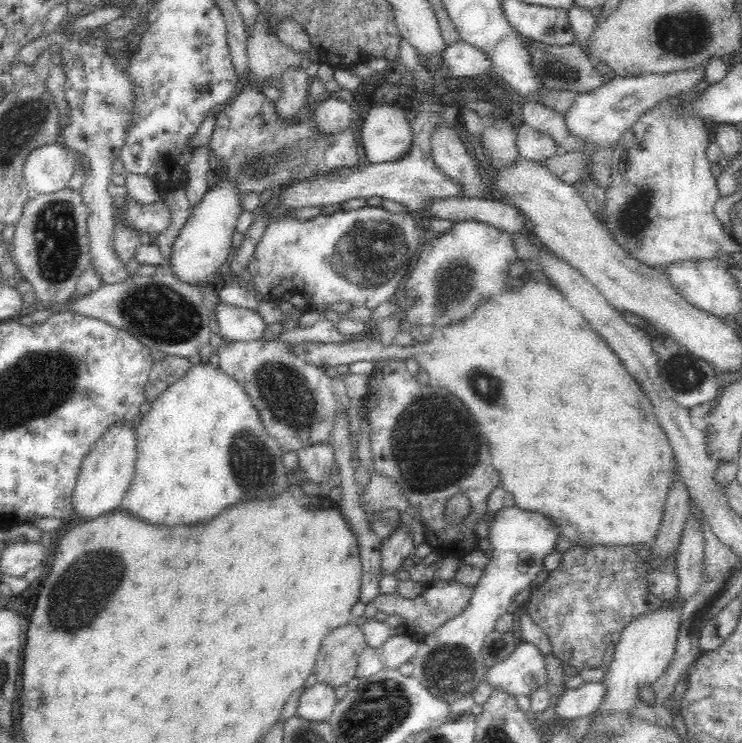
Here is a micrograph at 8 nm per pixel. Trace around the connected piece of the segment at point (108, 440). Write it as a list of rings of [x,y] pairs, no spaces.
[[[135,421],[115,422],[104,430],[92,450],[84,457],[72,496],[72,505],[78,516],[90,520],[119,510],[135,473],[137,444],[134,426]]]

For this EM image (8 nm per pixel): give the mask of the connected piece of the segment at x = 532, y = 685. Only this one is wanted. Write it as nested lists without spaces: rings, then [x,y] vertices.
[[[522,640],[506,660],[487,667],[484,679],[490,688],[517,697],[547,684],[547,670],[540,649]]]

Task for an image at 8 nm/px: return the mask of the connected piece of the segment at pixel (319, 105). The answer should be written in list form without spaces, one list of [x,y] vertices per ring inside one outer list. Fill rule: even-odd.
[[[344,95],[322,98],[316,102],[314,110],[316,129],[324,135],[341,133],[352,120],[352,108],[344,100]]]

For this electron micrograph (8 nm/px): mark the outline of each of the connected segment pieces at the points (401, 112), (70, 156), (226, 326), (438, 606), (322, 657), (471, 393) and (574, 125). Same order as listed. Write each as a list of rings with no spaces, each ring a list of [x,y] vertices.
[[[384,102],[368,110],[360,130],[360,148],[363,147],[370,163],[392,163],[403,158],[411,148],[411,112]]]
[[[61,142],[42,146],[32,152],[23,168],[23,177],[31,193],[50,194],[68,187],[79,161],[76,151]]]
[[[222,303],[213,304],[213,312],[220,327],[219,335],[232,342],[250,342],[262,339],[266,328],[258,311]]]
[[[435,579],[418,595],[416,598],[406,599],[397,592],[379,593],[373,600],[373,605],[380,612],[389,614],[398,614],[406,620],[404,628],[410,629],[412,637],[416,640],[422,640],[428,634],[432,634],[440,626],[443,626],[447,620],[458,616],[470,602],[473,593],[473,587],[462,584],[456,579],[442,580]]]
[[[354,621],[333,629],[323,640],[313,668],[315,677],[330,686],[342,686],[357,676],[357,662],[366,648],[363,628]]]
[[[532,276],[526,278],[524,287],[518,290],[510,290],[502,294],[498,300],[488,300],[482,302],[476,310],[476,314],[468,316],[463,321],[443,326],[435,327],[432,338],[429,342],[413,342],[411,345],[403,346],[395,342],[390,346],[383,346],[378,337],[371,332],[368,335],[359,337],[356,341],[347,343],[297,343],[292,346],[294,355],[306,361],[308,364],[316,366],[340,366],[340,364],[352,364],[358,360],[405,360],[406,358],[416,358],[417,364],[423,368],[424,374],[430,376],[429,384],[440,386],[457,396],[470,410],[470,414],[476,418],[478,432],[482,432],[488,440],[490,449],[491,465],[500,475],[500,487],[510,495],[510,503],[516,508],[525,512],[536,512],[545,518],[553,521],[553,525],[560,532],[560,537],[565,538],[572,546],[578,548],[592,548],[594,545],[602,545],[607,548],[611,546],[630,546],[635,549],[640,545],[650,545],[656,540],[660,532],[660,526],[664,520],[664,504],[668,502],[668,494],[672,490],[672,483],[678,474],[677,462],[673,455],[673,450],[669,445],[668,437],[662,430],[652,403],[644,395],[640,385],[632,379],[632,375],[624,368],[620,359],[616,357],[614,351],[606,345],[602,337],[592,329],[590,323],[570,306],[564,296],[557,288],[547,286],[541,281],[536,281]]]
[[[705,66],[699,67],[674,74],[648,74],[638,77],[608,74],[603,86],[575,97],[574,104],[564,114],[566,129],[585,144],[594,144],[597,147],[594,162],[610,167],[613,150],[624,131],[662,99],[694,90],[696,83],[701,82],[704,76]]]

